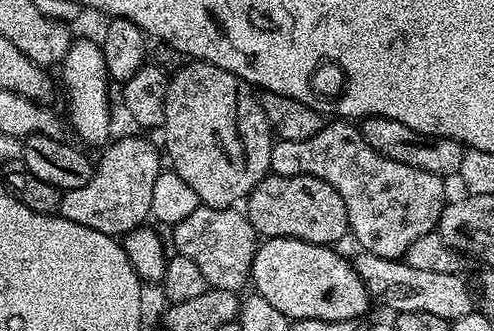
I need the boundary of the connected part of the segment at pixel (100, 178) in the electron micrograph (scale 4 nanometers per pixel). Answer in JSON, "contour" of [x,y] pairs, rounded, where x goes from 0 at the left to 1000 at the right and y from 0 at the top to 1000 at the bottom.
{"contour":[[[296,417],[225,426],[204,465],[206,480],[196,480],[186,544],[178,544],[170,568],[146,568],[128,583],[117,647],[194,701],[253,713],[306,656],[308,556],[316,556],[316,532],[332,511],[332,477],[322,444],[318,453]]]}

